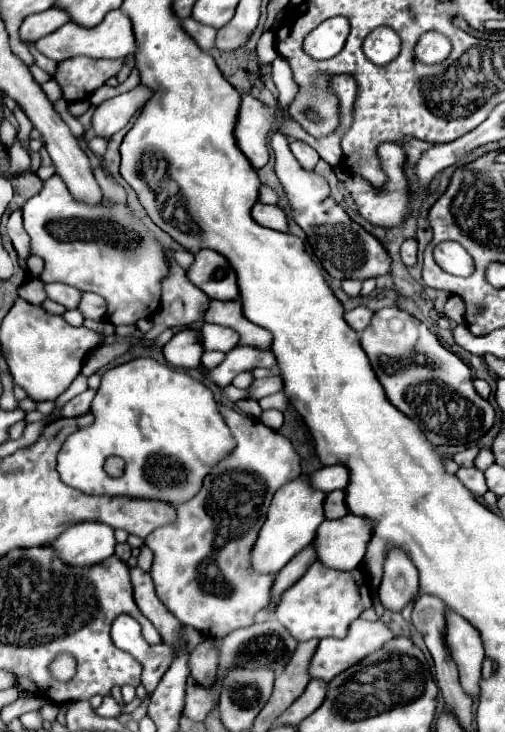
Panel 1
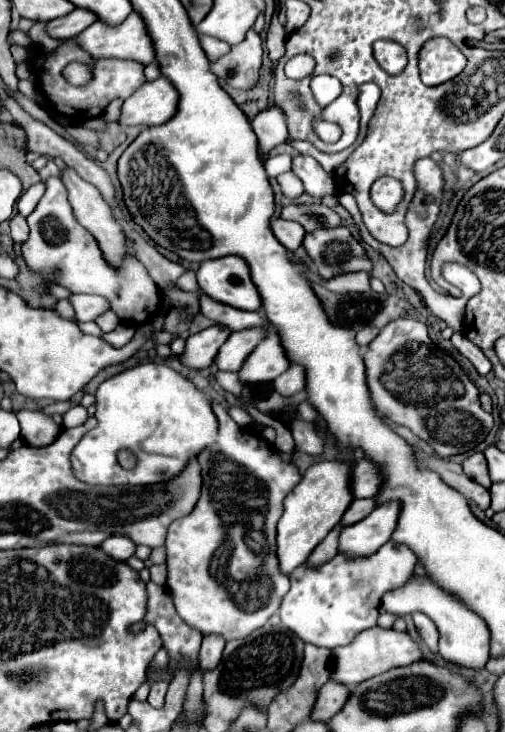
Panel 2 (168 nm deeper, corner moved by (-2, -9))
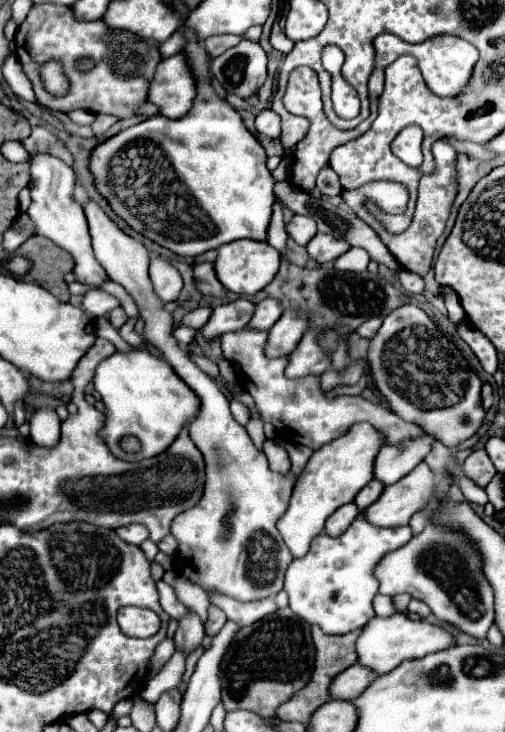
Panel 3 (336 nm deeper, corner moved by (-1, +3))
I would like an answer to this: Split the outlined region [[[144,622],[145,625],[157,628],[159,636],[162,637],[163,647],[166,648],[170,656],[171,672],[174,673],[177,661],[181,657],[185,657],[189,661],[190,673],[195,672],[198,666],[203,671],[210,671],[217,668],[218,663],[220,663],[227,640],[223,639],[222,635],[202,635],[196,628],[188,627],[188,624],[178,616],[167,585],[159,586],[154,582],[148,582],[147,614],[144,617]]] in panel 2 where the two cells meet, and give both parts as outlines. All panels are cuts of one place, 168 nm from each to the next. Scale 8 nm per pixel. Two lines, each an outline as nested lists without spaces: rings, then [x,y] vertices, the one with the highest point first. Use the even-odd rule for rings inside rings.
[[[148,582],[147,584],[147,614],[144,617],[145,625],[157,628],[159,636],[162,637],[163,647],[166,648],[170,656],[171,672],[174,673],[177,668],[177,661],[181,657],[185,657],[189,661],[190,673],[195,672],[198,664],[198,653],[203,640],[203,635],[196,628],[188,627],[188,624],[178,616],[176,608],[174,607],[173,598],[167,585],[156,584]]]
[[[203,635],[203,640],[198,653],[198,664],[203,671],[217,668],[227,640],[222,635]]]

